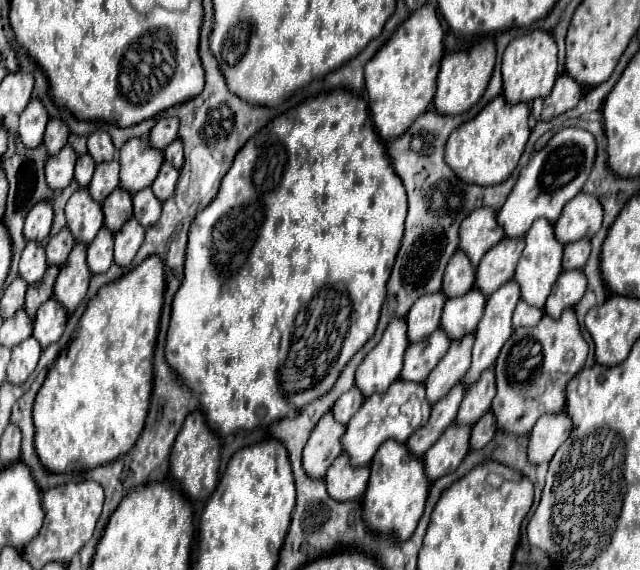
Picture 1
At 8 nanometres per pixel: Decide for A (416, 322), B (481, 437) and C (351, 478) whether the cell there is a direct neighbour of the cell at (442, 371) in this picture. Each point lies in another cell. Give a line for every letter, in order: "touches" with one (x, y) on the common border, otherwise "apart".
A: apart
B: apart
C: apart

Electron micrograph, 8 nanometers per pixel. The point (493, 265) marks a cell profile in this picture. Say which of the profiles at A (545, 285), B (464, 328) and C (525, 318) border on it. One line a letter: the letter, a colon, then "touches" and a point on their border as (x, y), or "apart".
A: touches (519, 258)
B: touches (481, 291)
C: apart

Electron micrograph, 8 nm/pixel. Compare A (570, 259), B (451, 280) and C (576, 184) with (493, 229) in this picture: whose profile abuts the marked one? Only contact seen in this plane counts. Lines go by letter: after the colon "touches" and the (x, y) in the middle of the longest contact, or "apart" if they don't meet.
A: apart
B: touches (467, 256)
C: touches (499, 224)

